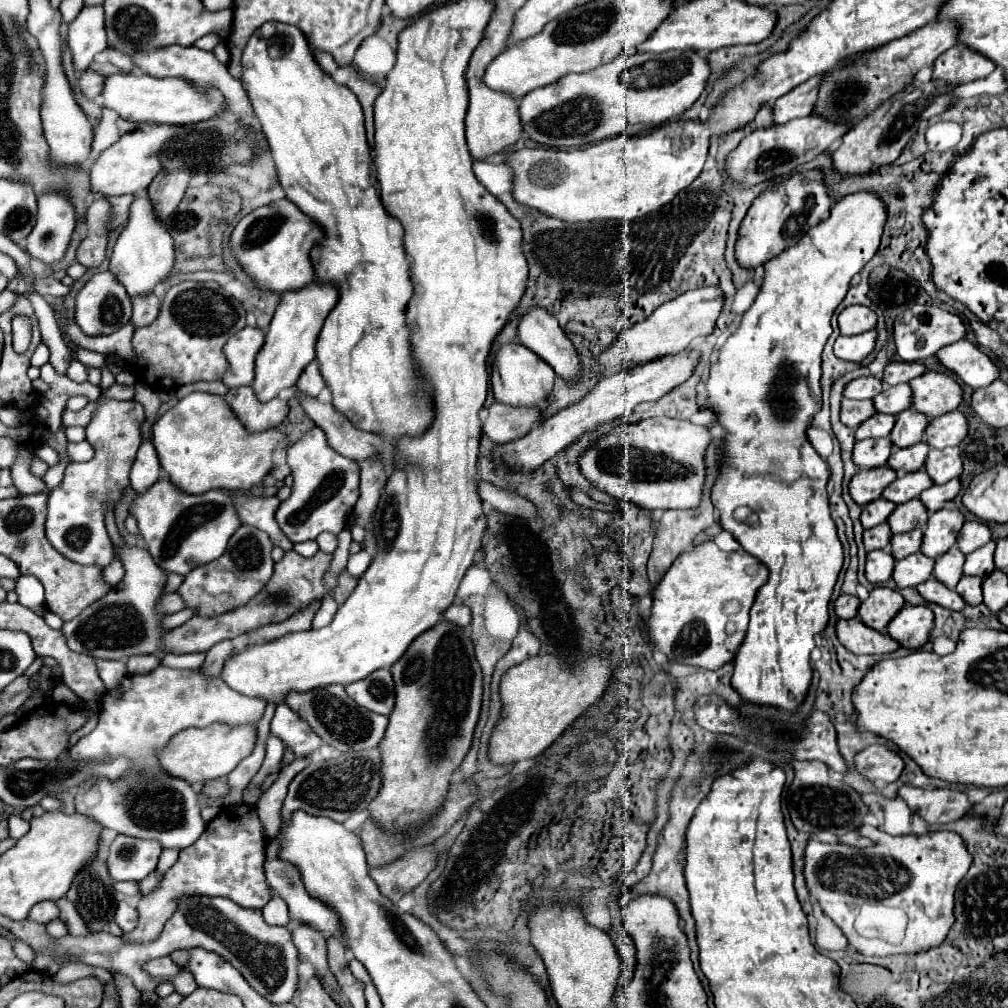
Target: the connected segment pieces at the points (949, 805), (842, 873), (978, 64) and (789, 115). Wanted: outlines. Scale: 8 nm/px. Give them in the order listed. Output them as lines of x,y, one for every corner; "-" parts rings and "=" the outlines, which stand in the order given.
915,786
899,788
899,796
909,804
911,812
917,812
929,824
947,824
971,816
973,804
965,792
959,790
923,790
=
947,830
927,834
883,834
877,844
855,850
809,840
805,876
809,892
847,936
849,944
867,956
909,954
939,946
953,924
953,894
971,866
971,854
961,836
=
955,44
935,60
933,78
945,84
967,84
977,78
989,76
997,66
991,64
983,54
967,48
965,44
=
827,72
813,76
811,80
795,86
791,92
781,96
773,104
775,124
787,124
789,120
811,114
811,108
815,108
815,96
819,96
819,80
823,80
823,76
827,76

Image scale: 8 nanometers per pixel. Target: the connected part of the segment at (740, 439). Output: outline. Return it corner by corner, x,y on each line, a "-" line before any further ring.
861,190
861,192
845,196
843,200
833,202
833,208
829,210
829,218
827,220
821,220
819,224
815,224
815,228
811,228
811,232
807,232
807,236
803,236
803,240
799,240
799,244
795,244
795,248
787,248
787,252
775,256
775,260
769,260
765,264
765,280
763,280
763,288
761,288
757,300
745,312
739,330
735,334
731,334
727,338
727,342
723,344
721,354
719,354
719,362
715,366
711,366
709,380
705,382
705,394
707,394
709,406
711,406
711,410
715,410
719,414
719,424
723,428
727,428
727,432
729,432
727,444
725,444
723,470
721,470
721,476
715,480
715,486
713,486
713,492
711,492
713,506
717,510
721,510
721,526
739,540
739,544
743,546
743,550
747,554
755,556
757,560
761,560
769,568
769,580
767,580
765,586
759,588
759,592
755,596
755,604
751,608
749,630
747,630
747,636
745,636
745,640
743,640
743,644
741,644
741,648
739,648
739,652
735,656
735,674
731,678
731,686
741,696
743,702
757,704
757,706
773,706
773,708
779,708
779,710
791,712
791,714
799,712
803,700
807,698
807,692
811,688
811,680
813,680
811,650
817,646
815,638
819,634
823,634
823,630
829,624
829,602
831,602
831,596
833,596
833,588
835,588
837,576
839,576
841,566
843,566
843,548
841,548
841,542
837,538
835,522
831,520
829,496
825,492
825,484
827,484
827,478
829,478
827,462
809,444
809,440
805,436
805,430
809,428
813,416
821,410
821,386
819,386
819,378
822,375
821,354
827,338
833,332
829,320
833,316
833,310
845,298
845,294
847,294
847,290
851,286
851,278
877,254
879,240
881,240
881,234
883,234
883,228
885,228
885,220
887,220
887,204
881,198
877,198
871,190

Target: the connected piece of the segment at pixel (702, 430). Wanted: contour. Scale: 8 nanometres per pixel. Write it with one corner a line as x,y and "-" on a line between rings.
647,418
637,424
621,424
613,432
601,436
593,446
589,446
583,452
579,466
585,478
595,488
619,500
627,500
635,506
649,508
649,510
663,510
663,506
697,508
707,478
705,452
709,444
711,444
711,436
709,436
709,428
705,426
695,426
691,422
673,420
673,418

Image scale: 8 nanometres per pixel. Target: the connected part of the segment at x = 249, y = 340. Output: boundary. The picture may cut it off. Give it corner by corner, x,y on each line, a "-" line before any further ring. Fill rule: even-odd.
245,326
235,336
231,336
223,348
229,372
223,376
223,384
227,388
249,386
253,382
253,360
263,346
263,332
261,328

